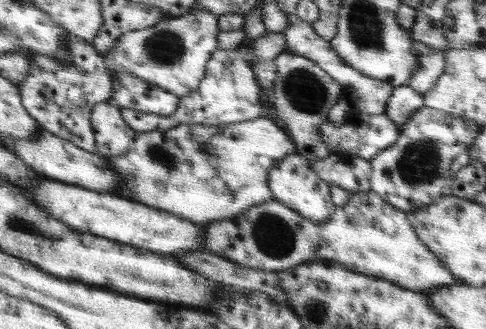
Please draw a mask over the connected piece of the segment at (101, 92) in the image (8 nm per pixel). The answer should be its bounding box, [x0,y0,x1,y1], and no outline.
[19,32,112,152]

